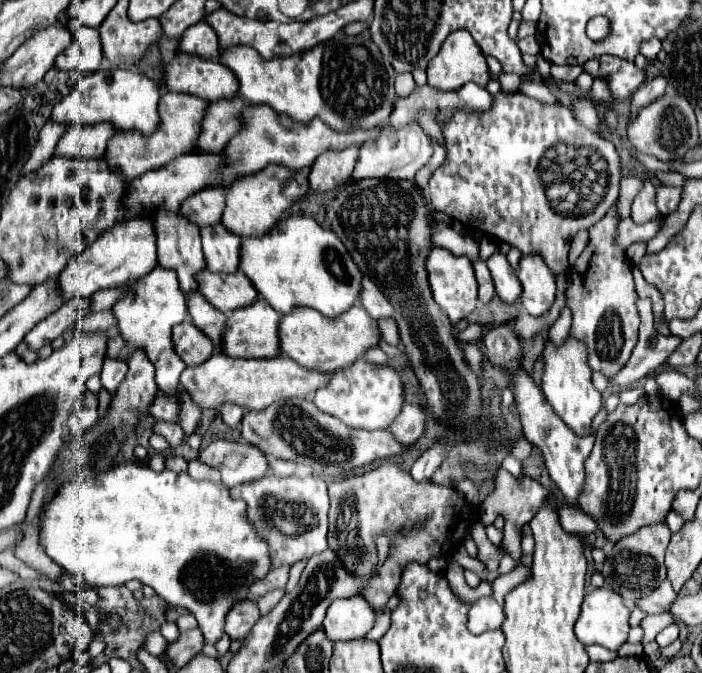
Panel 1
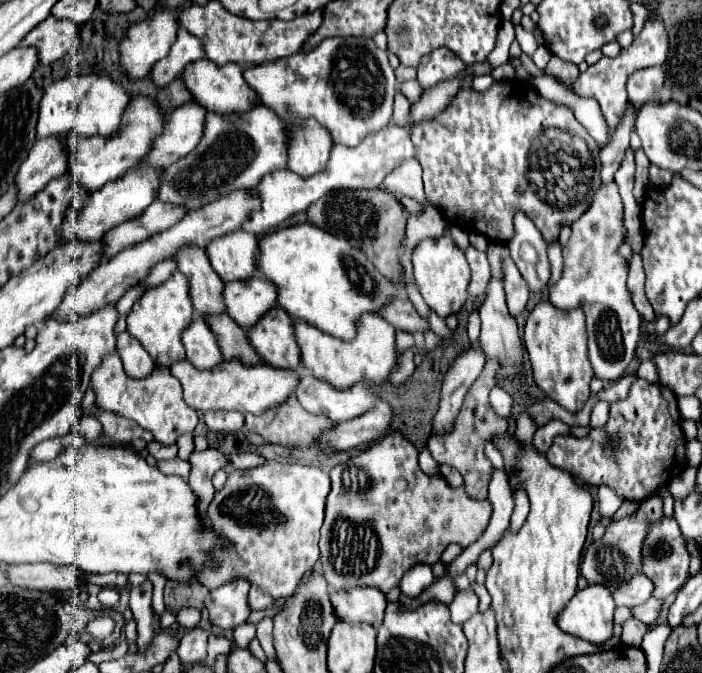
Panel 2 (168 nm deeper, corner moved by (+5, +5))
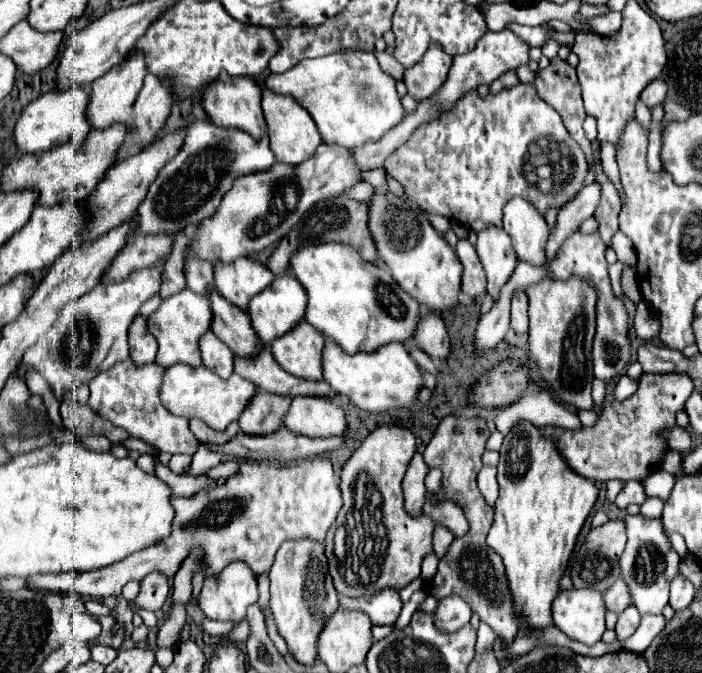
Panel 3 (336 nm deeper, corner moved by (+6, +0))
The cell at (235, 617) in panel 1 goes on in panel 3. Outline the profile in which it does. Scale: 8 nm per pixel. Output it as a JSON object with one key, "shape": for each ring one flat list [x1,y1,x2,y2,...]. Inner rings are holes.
{"shape":[[230,562,222,572,212,574,204,580,198,596,198,606,210,620,230,620,234,624,246,618,246,608,258,602,258,580,246,562]]}

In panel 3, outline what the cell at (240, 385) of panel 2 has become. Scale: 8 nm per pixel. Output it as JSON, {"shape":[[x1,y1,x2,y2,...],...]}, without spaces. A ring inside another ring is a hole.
{"shape":[[172,364,166,368,162,378,160,402,176,416,184,416,188,420,200,418,210,428,224,430,230,422,238,420,244,406,248,404,248,398,252,398,254,392,256,388,252,386,252,382,246,382,238,374,232,374,228,380,222,380,218,374,212,374,212,370,208,370,206,366,192,368,188,364]]}

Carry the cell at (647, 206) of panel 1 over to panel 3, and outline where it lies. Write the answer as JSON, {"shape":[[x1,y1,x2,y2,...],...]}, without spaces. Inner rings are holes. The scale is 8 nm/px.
{"shape":[[656,78,656,82,650,82,650,84,644,88,644,92,640,94,640,100,642,100,648,108,654,108,654,106,658,106,658,104,664,102,666,92,668,92,666,82,660,80,660,78]]}

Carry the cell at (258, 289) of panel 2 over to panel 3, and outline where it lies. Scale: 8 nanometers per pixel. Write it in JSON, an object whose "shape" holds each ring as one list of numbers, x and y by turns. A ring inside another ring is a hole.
{"shape":[[286,274,284,278,276,278,264,292,252,298,252,306,248,308,248,314,260,338,264,338,264,342,270,344,274,338,280,338,282,334,290,332,304,320,306,306,308,306,308,296,306,296,304,286,292,274]]}

